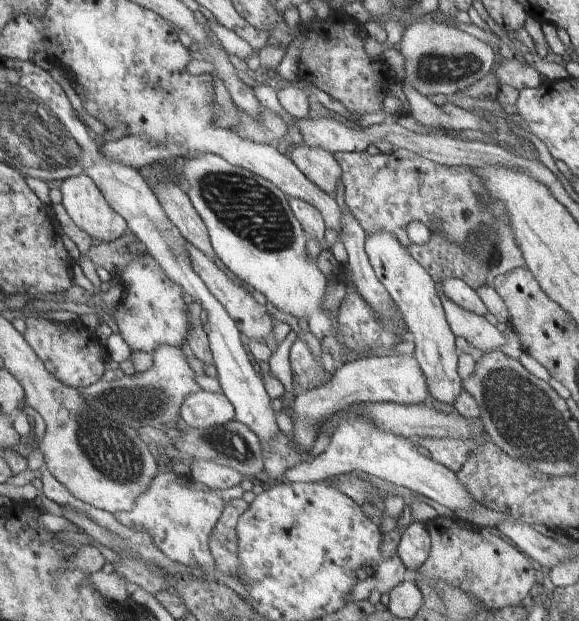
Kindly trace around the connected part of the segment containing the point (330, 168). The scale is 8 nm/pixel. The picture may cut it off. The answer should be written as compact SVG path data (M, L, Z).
M305 143L295 144L289 149L289 157L295 165L327 195L336 196L337 187L341 185L342 166L334 154L319 146L308 146Z

